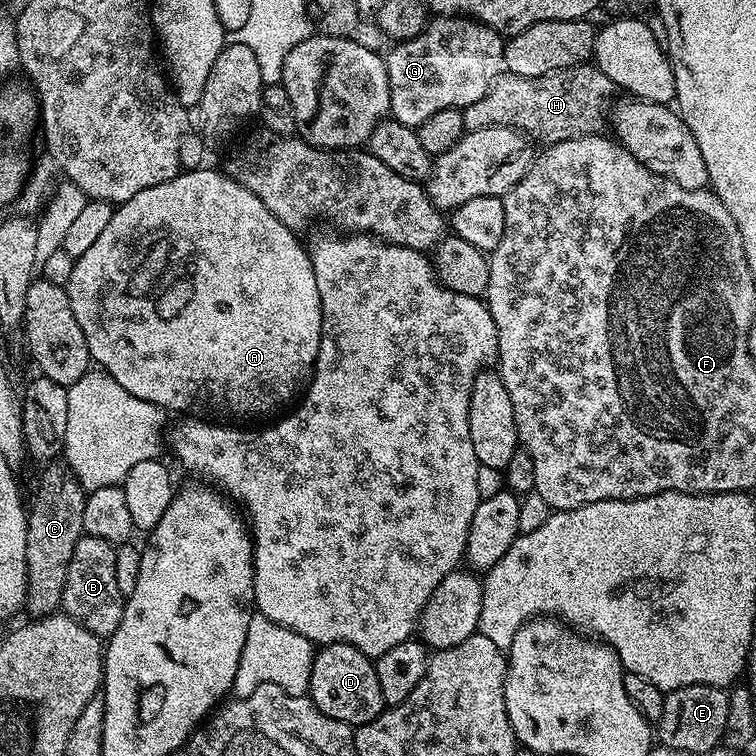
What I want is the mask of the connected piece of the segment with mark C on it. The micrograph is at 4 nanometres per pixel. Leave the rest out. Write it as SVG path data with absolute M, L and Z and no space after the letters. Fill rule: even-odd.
M48 462L43 465L36 497L30 500L28 530L26 536L26 566L31 579L28 581L27 607L40 608L40 616L51 616L61 607L62 590L66 586L66 570L70 558L74 558L74 546L85 535L82 526L85 490L78 478L63 462ZM41 580L44 588L39 584Z

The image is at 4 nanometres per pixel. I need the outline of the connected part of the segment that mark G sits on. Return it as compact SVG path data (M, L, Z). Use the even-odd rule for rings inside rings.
M464 14L454 16L437 15L429 19L428 24L418 34L409 40L402 40L391 45L392 49L386 52L388 66L388 81L390 82L390 113L391 119L415 130L419 124L426 122L430 114L438 114L438 110L447 108L465 109L478 102L482 94L496 80L497 76L505 71L504 45L505 37L487 28L478 20L473 20Z

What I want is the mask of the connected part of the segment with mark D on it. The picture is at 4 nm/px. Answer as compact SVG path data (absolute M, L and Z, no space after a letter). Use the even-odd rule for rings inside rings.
M326 644L317 651L308 692L322 714L353 726L378 718L386 707L375 663L349 644Z

